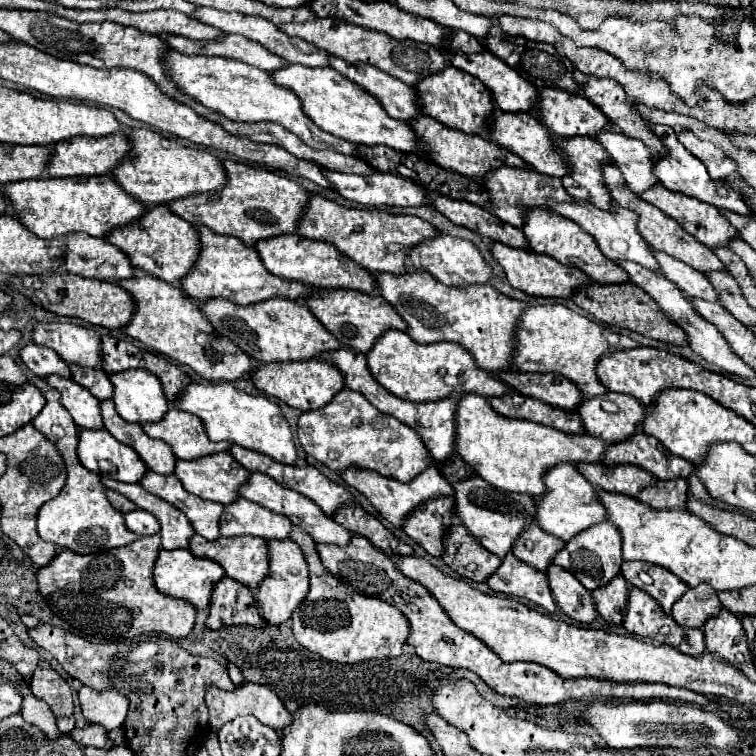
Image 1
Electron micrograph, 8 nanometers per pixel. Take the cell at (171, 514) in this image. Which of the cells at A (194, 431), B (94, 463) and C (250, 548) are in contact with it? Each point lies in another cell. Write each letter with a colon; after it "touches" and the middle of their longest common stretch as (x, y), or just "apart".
A: apart
B: touches (120, 480)
C: touches (190, 540)

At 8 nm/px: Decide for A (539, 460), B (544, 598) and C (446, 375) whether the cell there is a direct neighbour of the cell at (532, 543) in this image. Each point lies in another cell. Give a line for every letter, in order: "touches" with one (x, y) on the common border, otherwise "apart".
A: apart
B: touches (526, 563)
C: apart

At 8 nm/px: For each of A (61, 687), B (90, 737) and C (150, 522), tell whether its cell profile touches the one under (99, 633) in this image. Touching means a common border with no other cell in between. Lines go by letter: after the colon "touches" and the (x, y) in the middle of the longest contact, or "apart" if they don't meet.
A: apart
B: apart
C: touches (148, 534)

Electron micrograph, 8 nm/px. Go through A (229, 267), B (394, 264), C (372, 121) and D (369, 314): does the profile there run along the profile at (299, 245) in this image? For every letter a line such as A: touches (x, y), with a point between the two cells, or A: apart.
A: touches (280, 276)
B: touches (338, 250)
C: apart
D: touches (345, 288)

